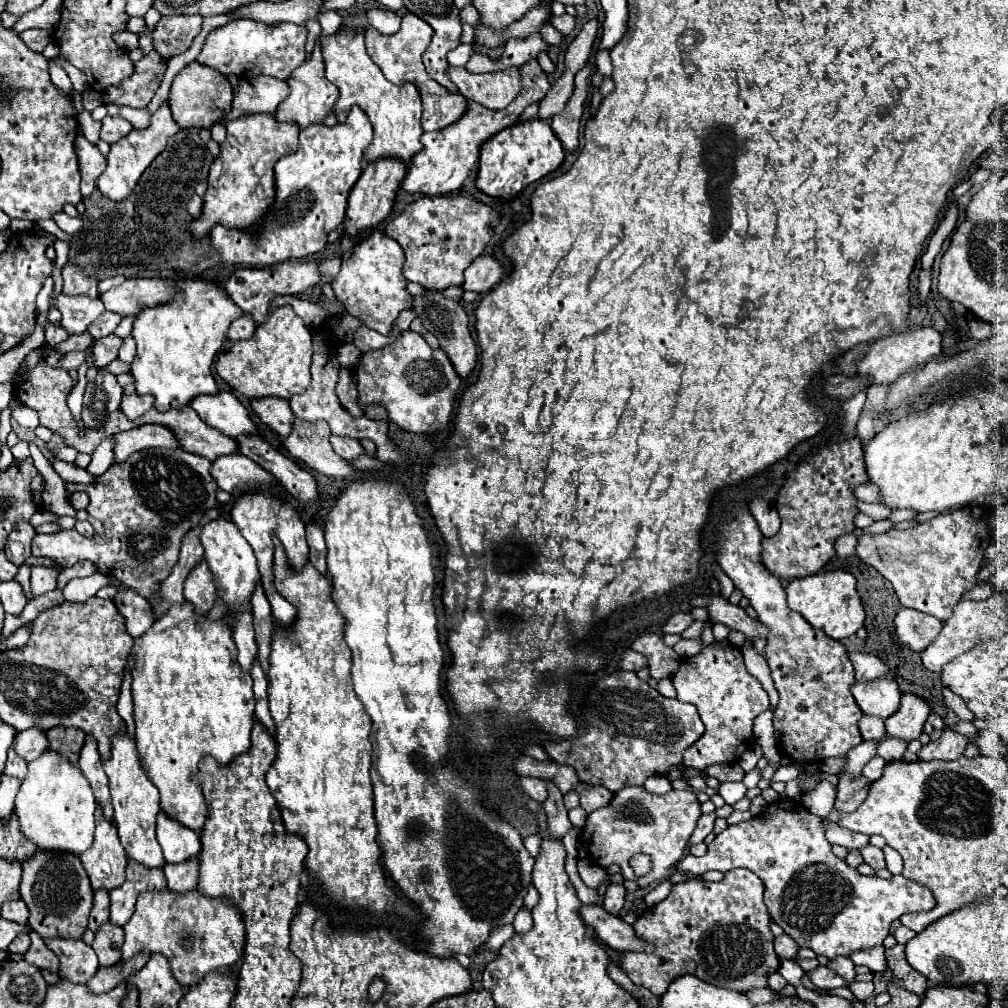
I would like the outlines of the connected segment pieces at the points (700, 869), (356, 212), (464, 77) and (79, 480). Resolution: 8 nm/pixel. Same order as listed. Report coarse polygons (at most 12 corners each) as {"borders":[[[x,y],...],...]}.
{"borders":[[[775,801],[675,873],[747,867],[771,919],[829,959],[935,907],[903,875],[861,875],[819,817]],[[403,163],[367,165],[349,193],[343,233],[361,231],[391,215],[407,175]],[[447,67],[449,81],[489,109],[507,107],[521,87],[519,69],[473,75]],[[57,457],[53,469],[65,483],[95,485],[97,477]]]}

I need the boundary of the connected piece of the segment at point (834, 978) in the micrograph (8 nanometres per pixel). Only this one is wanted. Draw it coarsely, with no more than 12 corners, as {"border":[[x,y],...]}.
{"border":[[823,965],[809,971],[821,991],[849,987],[841,975]]}

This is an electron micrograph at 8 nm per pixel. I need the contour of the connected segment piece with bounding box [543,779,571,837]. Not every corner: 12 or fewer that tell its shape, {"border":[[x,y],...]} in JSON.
{"border":[[543,779],[549,789],[547,821],[551,833],[563,837],[571,827],[557,783]]}

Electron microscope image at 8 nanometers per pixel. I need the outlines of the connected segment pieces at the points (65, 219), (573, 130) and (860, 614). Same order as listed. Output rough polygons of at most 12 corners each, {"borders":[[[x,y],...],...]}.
{"borders":[[[55,215],[57,223],[69,235],[81,227],[79,219],[65,215]],[[589,63],[575,75],[575,91],[551,127],[565,149],[579,143]],[[847,571],[793,579],[787,607],[833,639],[865,611]]]}

